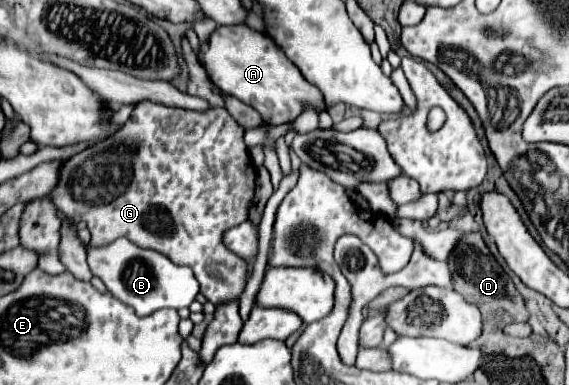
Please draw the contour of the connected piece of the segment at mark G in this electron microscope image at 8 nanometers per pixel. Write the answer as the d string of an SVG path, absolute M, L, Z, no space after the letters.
M142 100L142 102L136 102L134 104L134 110L128 118L128 122L116 130L114 134L110 134L108 138L96 142L94 146L86 148L84 152L80 154L74 154L64 166L62 166L62 172L60 172L60 182L56 186L56 190L50 194L52 198L56 198L56 206L60 206L60 210L74 220L74 214L78 222L86 222L90 234L92 234L92 240L90 240L90 246L106 246L110 242L114 242L116 238L120 236L126 236L130 238L134 244L138 244L140 248L152 248L164 256L168 256L174 264L178 266L188 266L192 268L198 284L200 284L200 292L212 302L212 304L220 304L220 302L226 302L226 300L238 300L240 294L244 292L244 286L246 286L246 280L248 280L248 262L236 254L232 254L222 242L222 234L224 230L232 228L232 226L238 226L240 222L246 220L246 212L248 212L248 206L252 202L252 186L254 186L254 180L256 180L256 170L252 166L252 160L248 156L248 148L244 144L244 128L228 114L226 108L218 108L218 106L212 106L204 112L200 110L186 110L186 108L176 108L176 106L166 106L166 104L160 104L160 102L152 102L152 100Z

